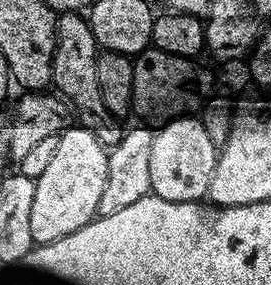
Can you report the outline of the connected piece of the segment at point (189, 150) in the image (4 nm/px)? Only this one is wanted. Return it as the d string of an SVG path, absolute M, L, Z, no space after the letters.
M185 113L162 122L153 132L155 145L151 145L152 194L163 197L163 201L199 203L208 196L211 181L217 168L218 144L211 141L200 118Z

